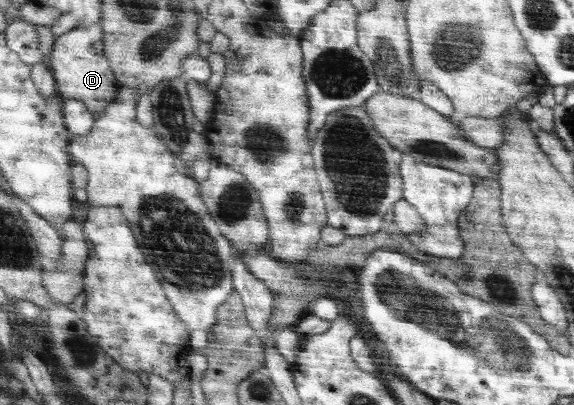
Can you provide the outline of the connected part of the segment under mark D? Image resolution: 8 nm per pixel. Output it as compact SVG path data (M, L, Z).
M101 22L89 25L77 26L73 29L68 29L59 34L56 39L54 50L50 55L50 63L55 72L55 77L58 81L58 91L65 100L81 99L87 103L89 111L97 113L97 111L107 111L107 107L114 103L117 99L121 84L118 81L116 71L111 65L106 53L106 45L104 42L105 30Z

